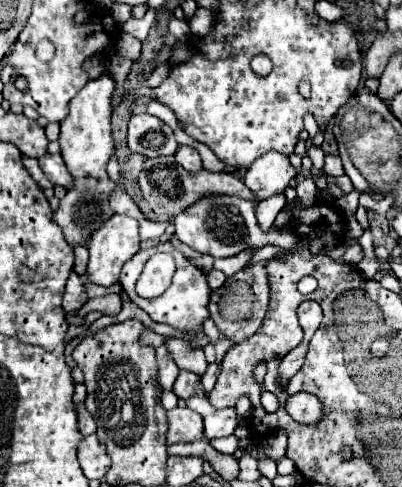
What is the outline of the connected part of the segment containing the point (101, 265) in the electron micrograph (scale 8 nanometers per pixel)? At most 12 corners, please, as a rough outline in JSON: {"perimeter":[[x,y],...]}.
{"perimeter":[[112,215],[96,229],[88,277],[114,285],[140,249],[138,223]]}

